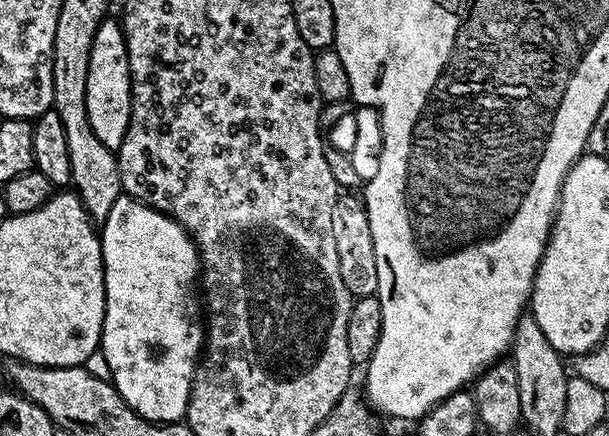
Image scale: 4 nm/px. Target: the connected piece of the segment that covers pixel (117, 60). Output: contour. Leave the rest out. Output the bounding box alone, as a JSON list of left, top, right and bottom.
[86,18,132,150]

